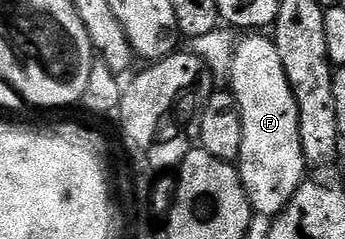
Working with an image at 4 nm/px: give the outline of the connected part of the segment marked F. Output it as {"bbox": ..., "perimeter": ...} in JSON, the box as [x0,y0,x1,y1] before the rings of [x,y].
{"bbox":[227,32,307,220],"perimeter":[[[261,32],[242,37],[232,53],[227,82],[231,93],[237,97],[243,124],[241,151],[235,165],[241,173],[241,183],[247,192],[247,200],[253,206],[254,215],[272,220],[283,212],[283,208],[287,208],[287,204],[307,178],[307,163],[303,156],[303,144],[299,140],[299,104],[295,104],[295,94],[291,92],[287,72],[283,72],[283,60],[279,60],[279,52],[272,37]]]}

